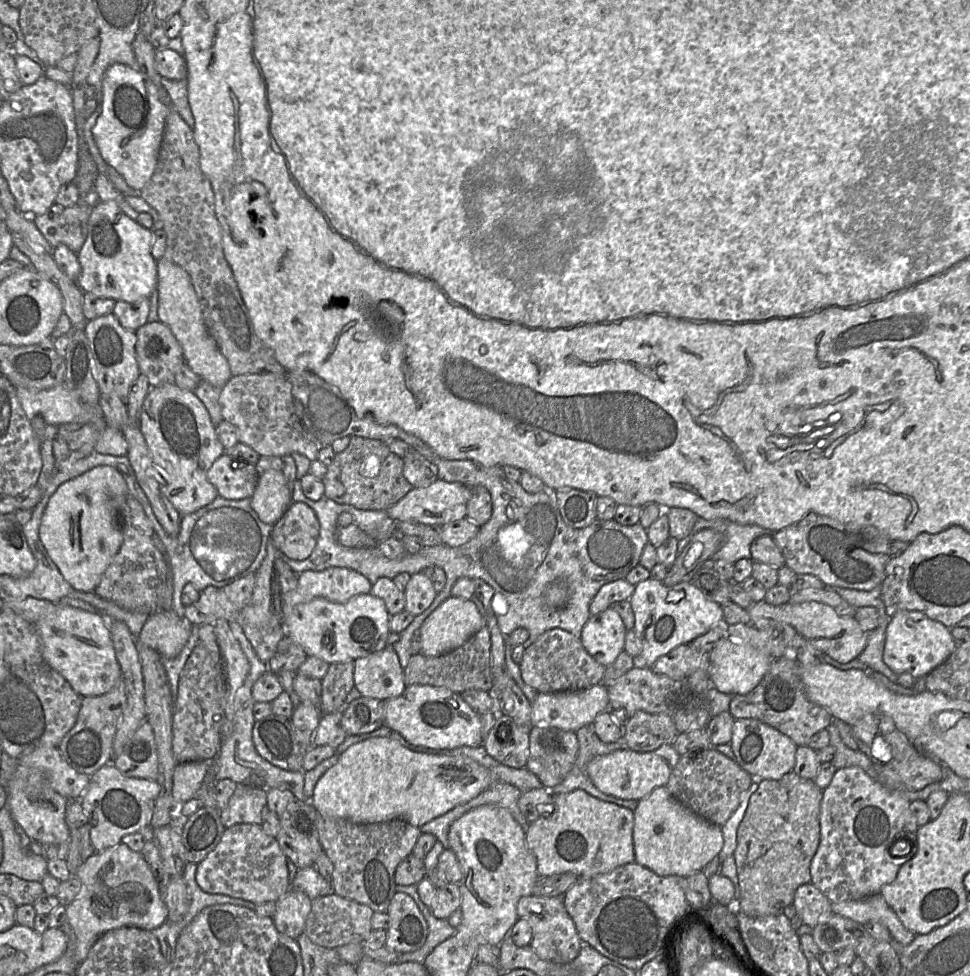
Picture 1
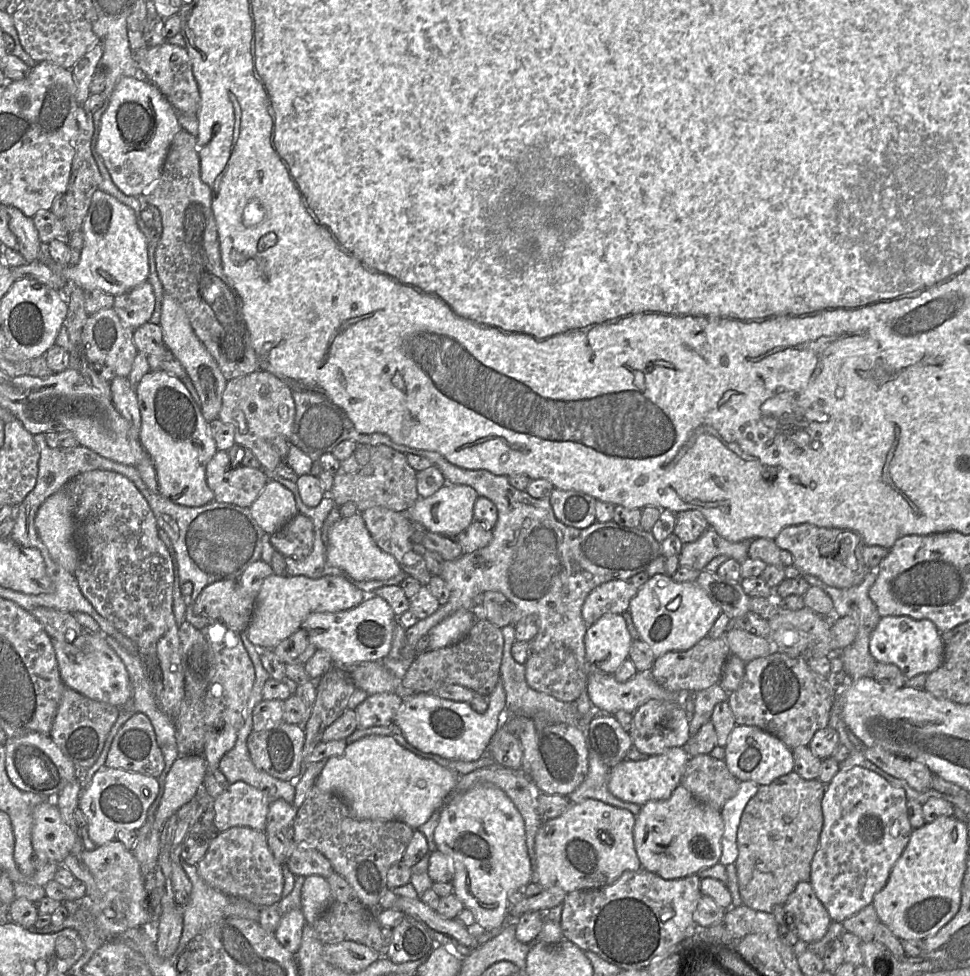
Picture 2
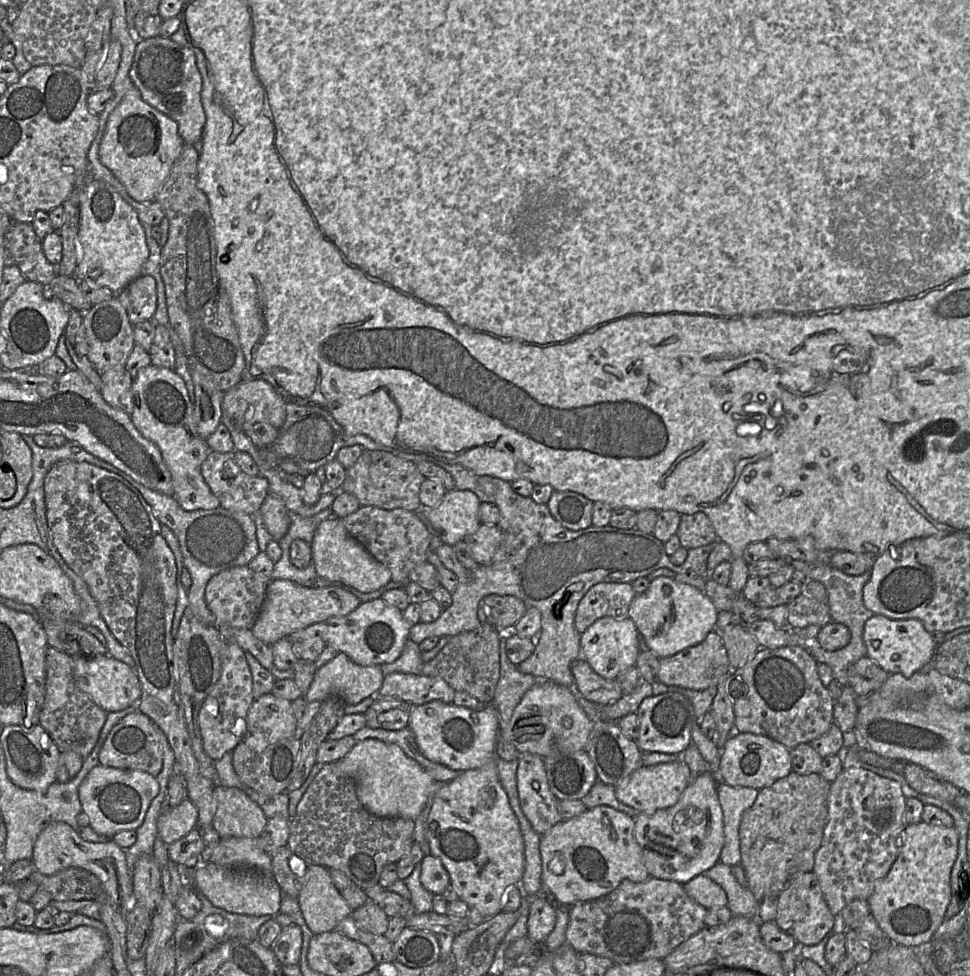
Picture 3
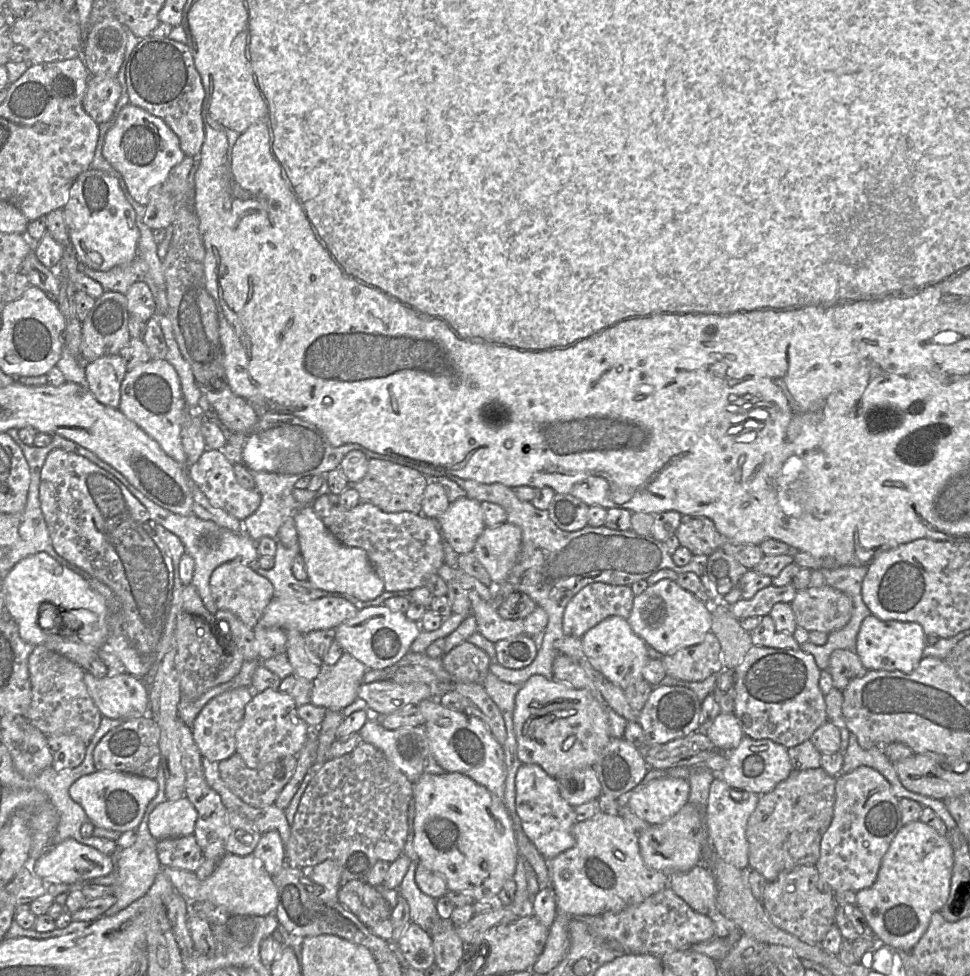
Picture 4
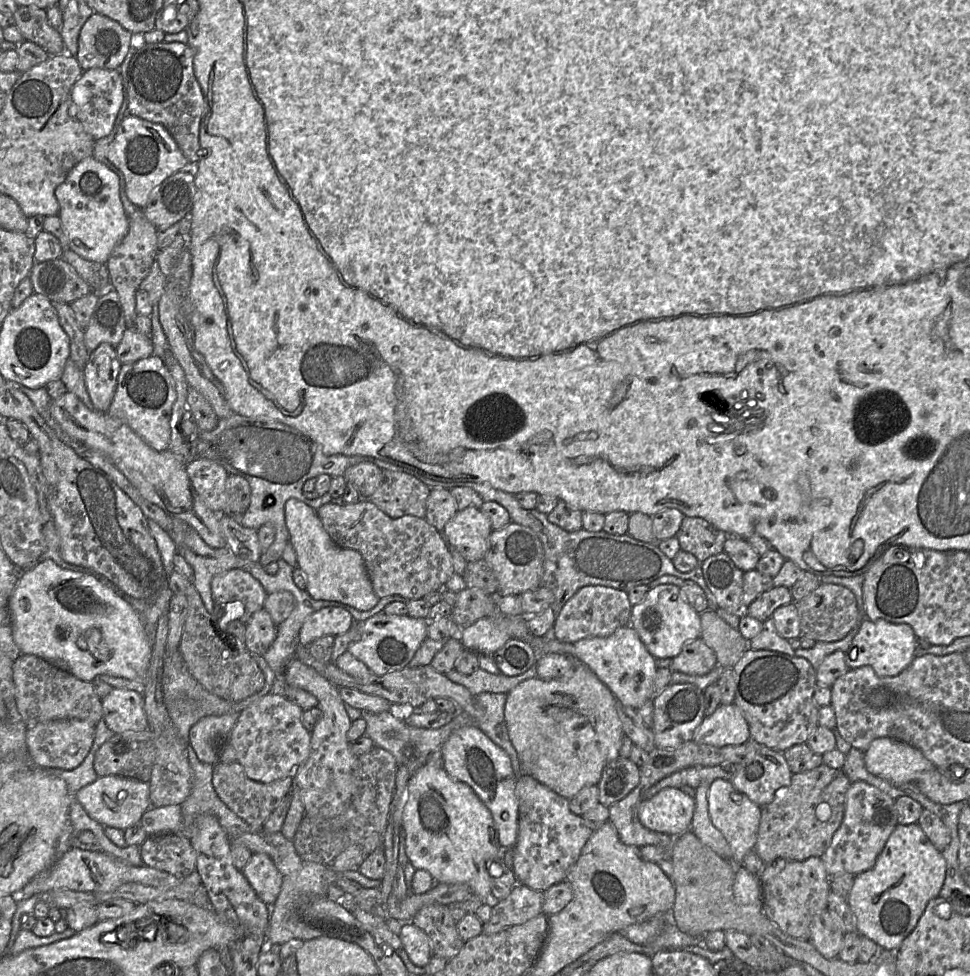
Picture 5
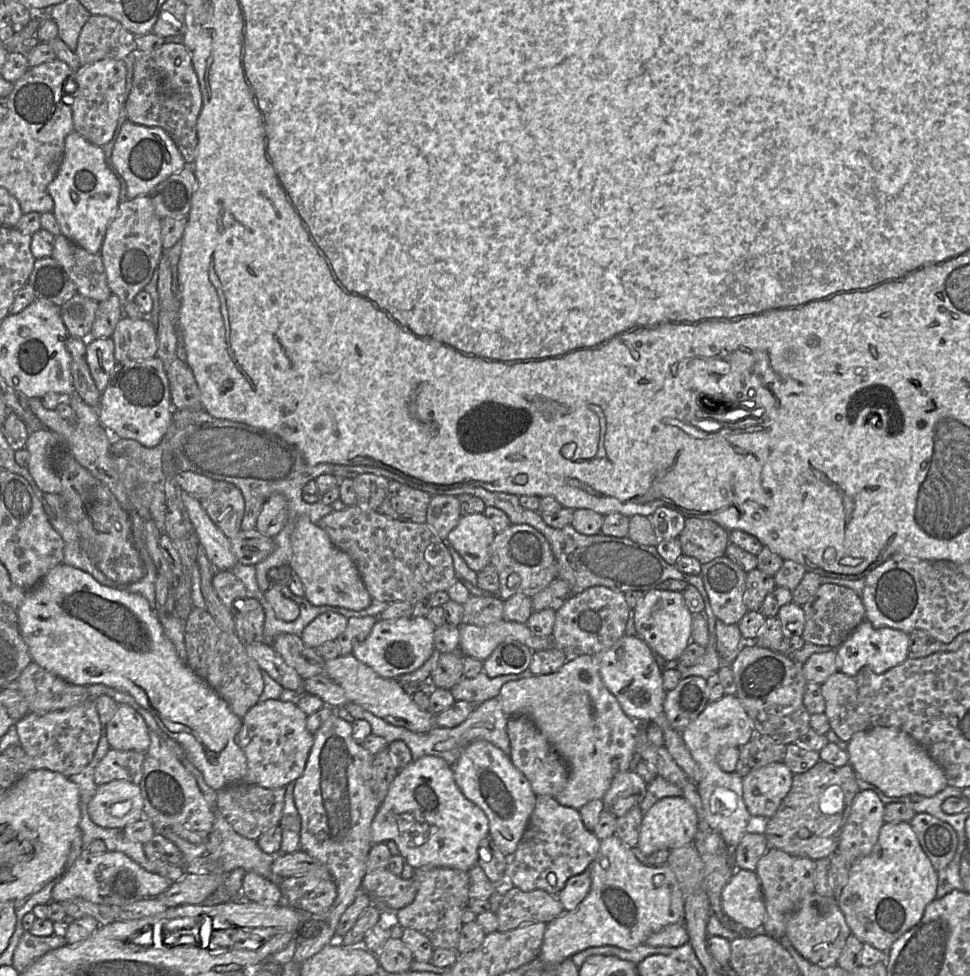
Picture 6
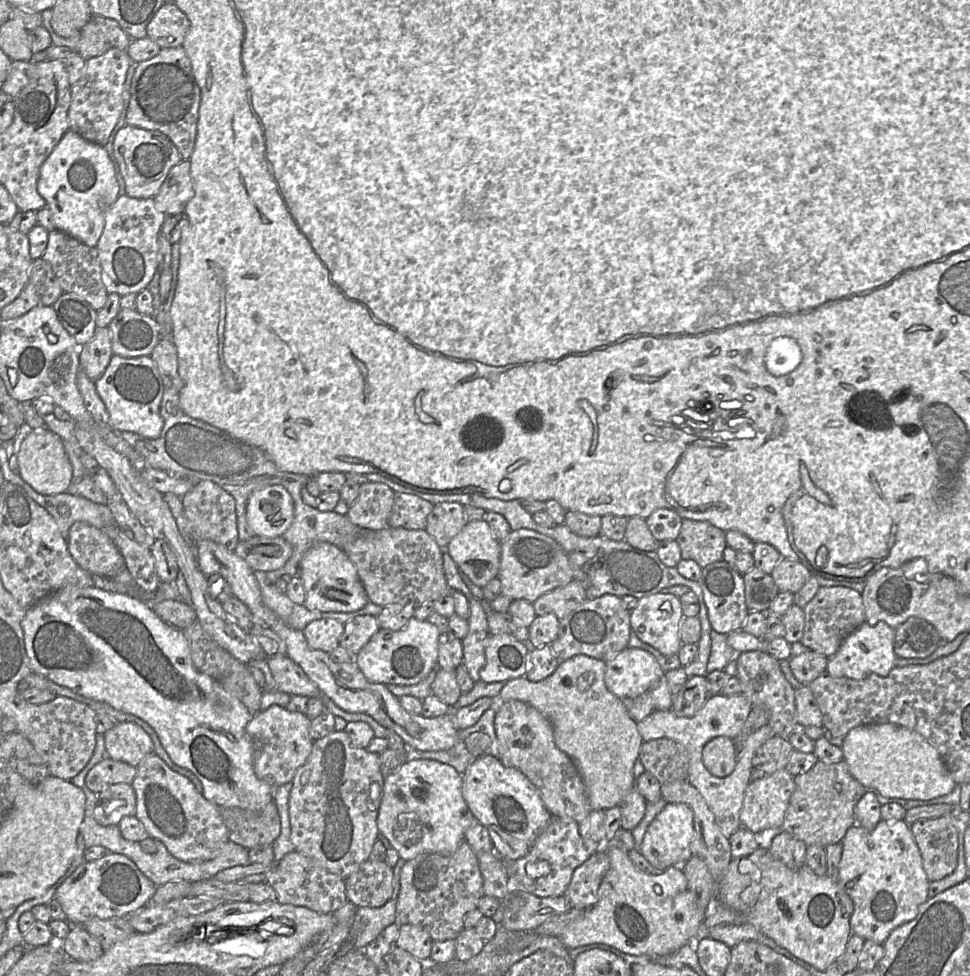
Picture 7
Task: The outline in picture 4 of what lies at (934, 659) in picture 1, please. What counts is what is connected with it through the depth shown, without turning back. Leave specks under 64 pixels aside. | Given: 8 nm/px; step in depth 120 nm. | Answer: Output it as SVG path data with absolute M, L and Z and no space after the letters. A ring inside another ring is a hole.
M871 614L862 621L856 638L855 652L868 671L899 670L909 674L917 668L923 658L926 640L927 635L916 622L881 620Z

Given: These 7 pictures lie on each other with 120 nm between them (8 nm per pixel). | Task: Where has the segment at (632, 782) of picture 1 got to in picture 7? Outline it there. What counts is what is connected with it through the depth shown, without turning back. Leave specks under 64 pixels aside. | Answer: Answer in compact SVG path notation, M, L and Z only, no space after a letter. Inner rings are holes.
M667 803L648 826L640 852L655 868L664 871L671 866L685 864L692 856L694 838L694 815L684 803Z

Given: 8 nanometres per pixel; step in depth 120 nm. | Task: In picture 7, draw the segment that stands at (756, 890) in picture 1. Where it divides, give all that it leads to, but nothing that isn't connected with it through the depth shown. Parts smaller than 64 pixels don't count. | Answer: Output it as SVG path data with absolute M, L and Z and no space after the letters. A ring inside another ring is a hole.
M820 760L807 772L794 776L795 789L779 830L792 834L807 846L842 842L855 822L855 806L867 789L849 771L847 763L824 763Z

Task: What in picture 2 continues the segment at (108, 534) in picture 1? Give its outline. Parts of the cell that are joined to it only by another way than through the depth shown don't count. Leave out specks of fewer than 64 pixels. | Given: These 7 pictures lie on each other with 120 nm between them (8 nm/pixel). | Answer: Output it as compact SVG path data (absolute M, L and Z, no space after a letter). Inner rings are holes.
M69 487L48 497L38 509L35 527L51 558L74 573L80 562L74 541L75 500Z

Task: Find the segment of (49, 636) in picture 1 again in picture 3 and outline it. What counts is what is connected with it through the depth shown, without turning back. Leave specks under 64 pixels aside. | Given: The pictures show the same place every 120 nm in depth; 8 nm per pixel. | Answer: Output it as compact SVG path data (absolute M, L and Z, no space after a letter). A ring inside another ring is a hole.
M108 654L91 658L72 658L76 686L104 711L107 713L119 712L138 704L141 697L141 684L132 667Z

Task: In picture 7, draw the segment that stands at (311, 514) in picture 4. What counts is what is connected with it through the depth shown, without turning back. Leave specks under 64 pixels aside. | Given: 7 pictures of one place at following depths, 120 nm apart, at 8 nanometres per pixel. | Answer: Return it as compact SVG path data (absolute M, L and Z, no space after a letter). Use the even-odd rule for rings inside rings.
M331 543L313 544L301 559L298 576L305 590L304 606L310 611L354 612L369 602L355 564L342 549Z

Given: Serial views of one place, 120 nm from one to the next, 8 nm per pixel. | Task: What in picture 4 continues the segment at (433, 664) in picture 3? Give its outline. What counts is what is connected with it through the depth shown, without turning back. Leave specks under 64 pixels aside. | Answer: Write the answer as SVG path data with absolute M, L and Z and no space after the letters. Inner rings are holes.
M468 641L455 646L442 656L443 667L457 683L483 686L490 672L490 663L488 654Z

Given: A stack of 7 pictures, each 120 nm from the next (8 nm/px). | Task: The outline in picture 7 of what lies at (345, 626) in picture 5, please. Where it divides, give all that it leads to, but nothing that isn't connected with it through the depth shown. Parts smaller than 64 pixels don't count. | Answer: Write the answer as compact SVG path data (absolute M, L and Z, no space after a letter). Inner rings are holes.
M322 618L310 622L303 630L303 635L310 648L330 653L339 645L343 632L343 623L335 619Z

